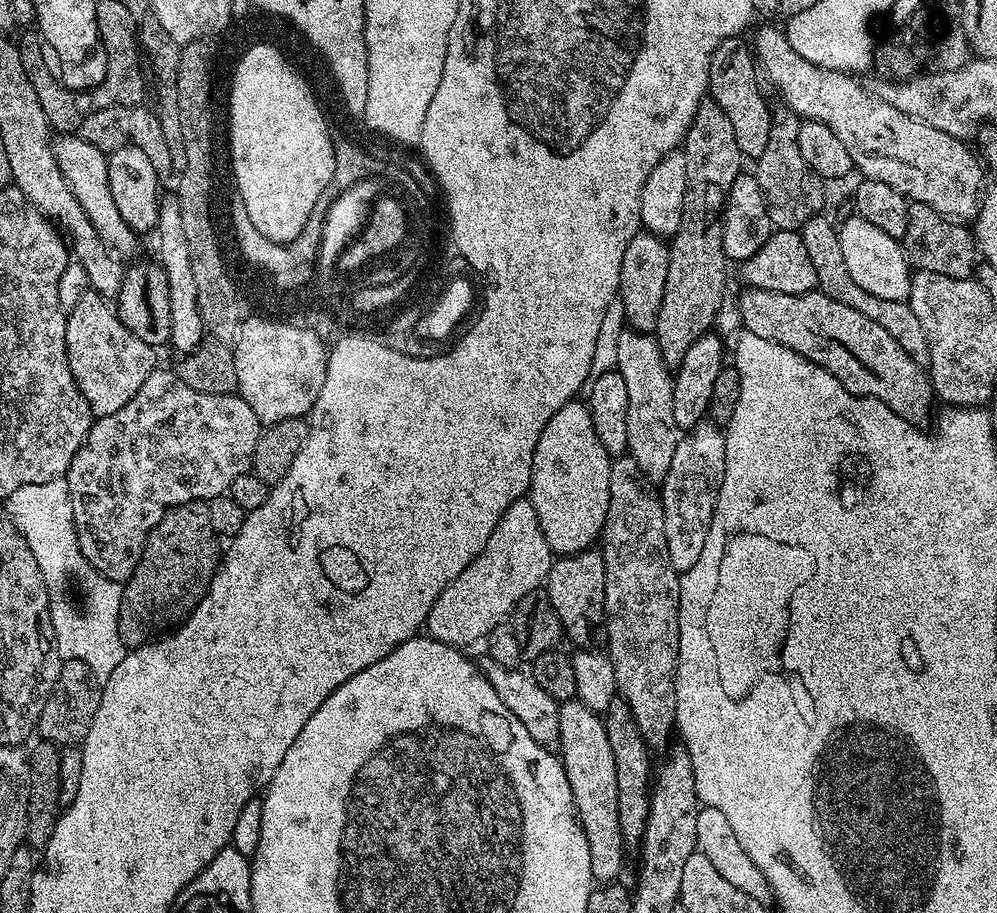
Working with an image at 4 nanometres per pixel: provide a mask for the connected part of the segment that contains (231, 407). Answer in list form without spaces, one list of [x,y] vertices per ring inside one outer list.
[[[157,367],[150,378],[142,382],[142,390],[138,390],[118,414],[93,419],[92,429],[68,467],[66,479],[74,506],[76,533],[88,564],[108,580],[129,580],[142,558],[148,534],[162,522],[169,508],[223,496],[234,478],[252,471],[254,446],[258,446],[261,431],[260,420],[240,395],[194,390],[194,386],[186,386],[175,371]]]

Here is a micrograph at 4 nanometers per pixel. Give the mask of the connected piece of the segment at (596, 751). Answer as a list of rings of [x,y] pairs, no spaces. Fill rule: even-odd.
[[[573,698],[560,704],[558,730],[558,755],[570,782],[575,815],[588,839],[593,877],[600,882],[615,881],[624,868],[626,845],[618,826],[618,778],[614,778],[614,754],[606,739],[604,721]]]

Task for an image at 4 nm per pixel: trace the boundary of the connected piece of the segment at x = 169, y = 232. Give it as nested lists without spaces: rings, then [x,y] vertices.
[[[165,195],[161,199],[158,222],[154,229],[155,236],[156,248],[160,251],[158,260],[166,270],[167,282],[170,285],[171,338],[169,343],[171,347],[174,346],[180,351],[180,354],[188,355],[205,339],[206,329],[201,311],[198,310],[198,286],[195,285],[194,270],[191,269],[190,249],[189,243],[186,242],[182,210],[175,195]]]

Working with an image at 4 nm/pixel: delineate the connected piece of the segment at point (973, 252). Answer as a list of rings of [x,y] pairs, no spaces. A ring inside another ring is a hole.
[[[909,203],[902,247],[909,265],[917,272],[946,274],[946,278],[967,280],[978,268],[978,249],[973,229],[967,223],[944,216],[925,204]]]

